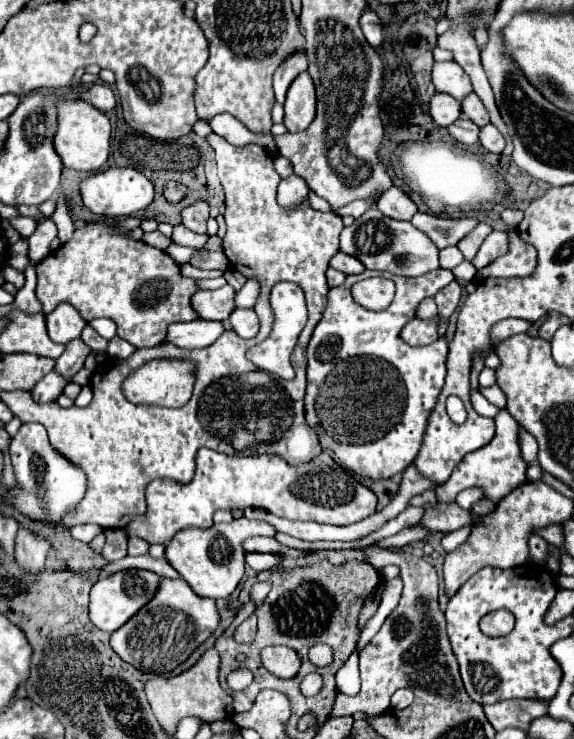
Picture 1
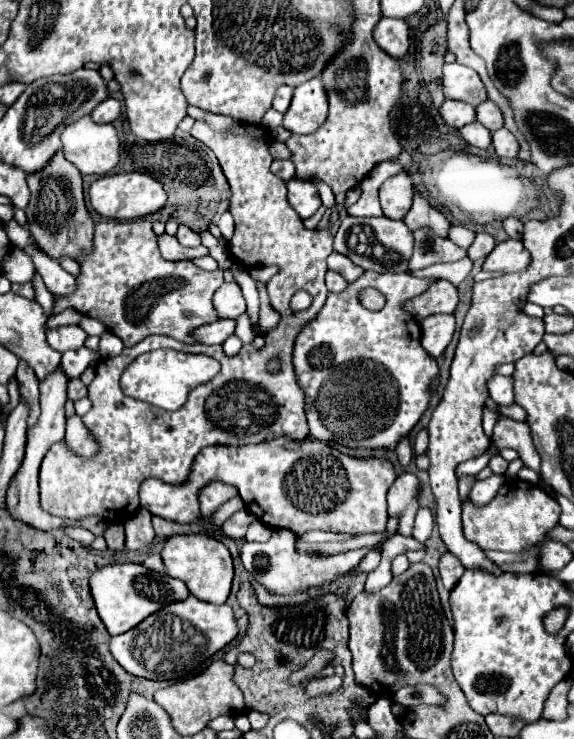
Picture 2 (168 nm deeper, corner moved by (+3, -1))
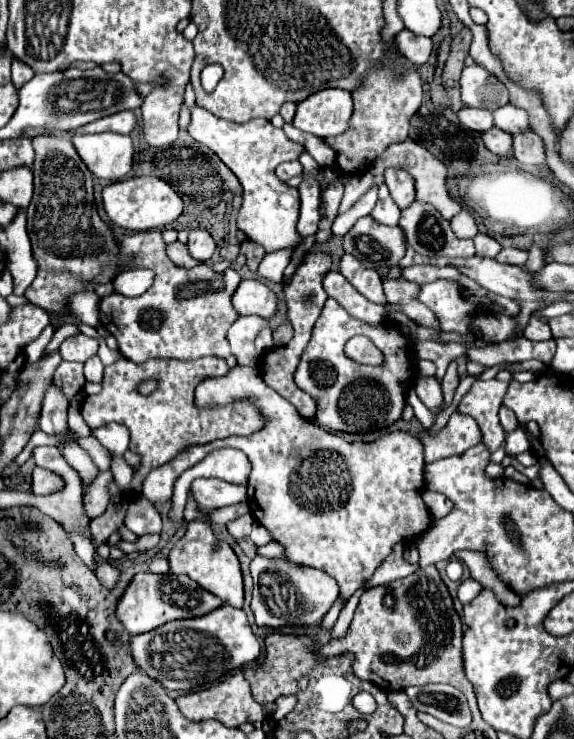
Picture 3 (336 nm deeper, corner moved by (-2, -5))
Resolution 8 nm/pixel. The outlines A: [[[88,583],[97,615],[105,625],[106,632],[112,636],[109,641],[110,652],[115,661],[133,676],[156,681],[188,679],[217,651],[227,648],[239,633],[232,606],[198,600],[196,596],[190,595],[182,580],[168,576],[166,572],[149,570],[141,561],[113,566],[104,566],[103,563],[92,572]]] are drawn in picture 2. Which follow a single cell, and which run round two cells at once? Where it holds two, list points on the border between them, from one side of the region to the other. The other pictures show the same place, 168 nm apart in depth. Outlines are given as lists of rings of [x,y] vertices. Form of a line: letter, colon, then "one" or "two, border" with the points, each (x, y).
A: two, border (190, 595), (167, 603), (147, 615), (135, 627), (112, 637)

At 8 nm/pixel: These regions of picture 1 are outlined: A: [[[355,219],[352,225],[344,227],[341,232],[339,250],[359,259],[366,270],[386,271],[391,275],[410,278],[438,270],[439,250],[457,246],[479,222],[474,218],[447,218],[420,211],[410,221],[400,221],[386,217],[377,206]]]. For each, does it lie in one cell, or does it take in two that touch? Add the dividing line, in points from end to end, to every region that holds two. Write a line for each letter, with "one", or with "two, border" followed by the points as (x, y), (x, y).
A: two, border (409, 221), (421, 230), (438, 250)

